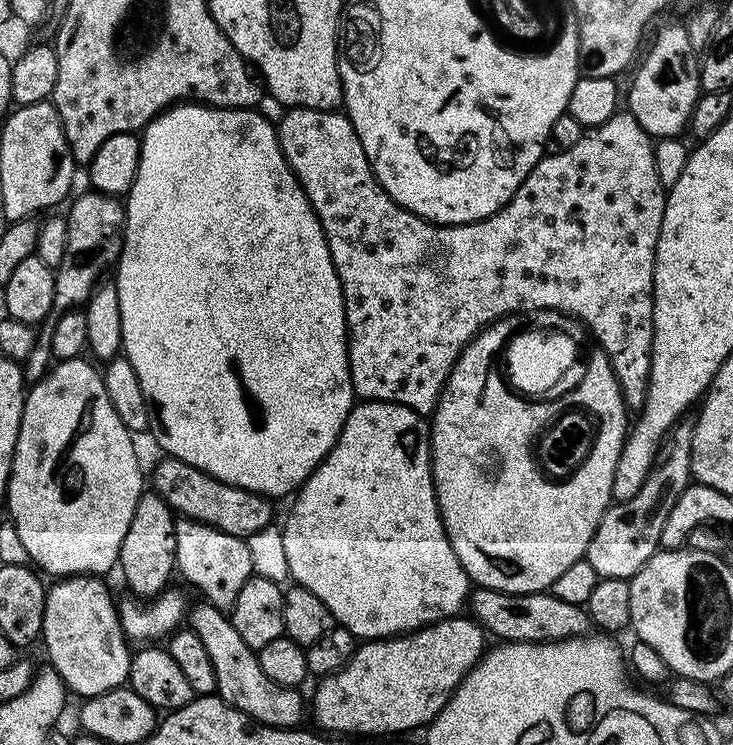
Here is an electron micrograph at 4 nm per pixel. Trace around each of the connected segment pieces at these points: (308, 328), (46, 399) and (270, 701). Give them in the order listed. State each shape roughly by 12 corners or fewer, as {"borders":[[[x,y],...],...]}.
{"borders":[[[259,111],[138,144],[123,359],[169,457],[291,497],[354,393]],[[104,377],[27,389],[6,499],[23,555],[103,577],[145,491]],[[191,605],[216,695],[266,726],[306,720],[305,697],[262,674],[231,615]]]}

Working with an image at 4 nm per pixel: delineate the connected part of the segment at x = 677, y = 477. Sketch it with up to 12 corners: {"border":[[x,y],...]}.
{"border":[[677,423],[634,498],[588,543],[601,578],[631,581],[660,548],[692,480],[692,424]]}

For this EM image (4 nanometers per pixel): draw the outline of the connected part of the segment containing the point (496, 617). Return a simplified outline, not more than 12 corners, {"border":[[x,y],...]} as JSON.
{"border":[[473,587],[471,619],[500,642],[589,631],[587,611],[551,591]]}

